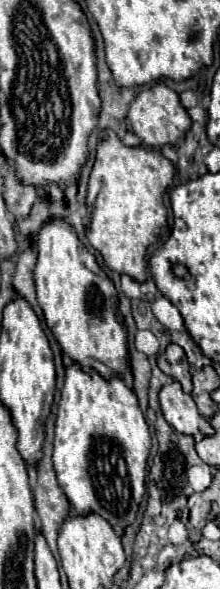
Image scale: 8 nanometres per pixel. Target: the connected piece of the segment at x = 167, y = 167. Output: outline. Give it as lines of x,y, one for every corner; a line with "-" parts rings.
105,131
97,145
97,159
89,177
87,209
91,225
87,239
95,251
103,255
105,265
129,275
137,283
147,279
147,247
156,243
161,227
167,225
167,209
163,205
163,191
171,185
175,167
169,159
153,149
125,147
113,131

